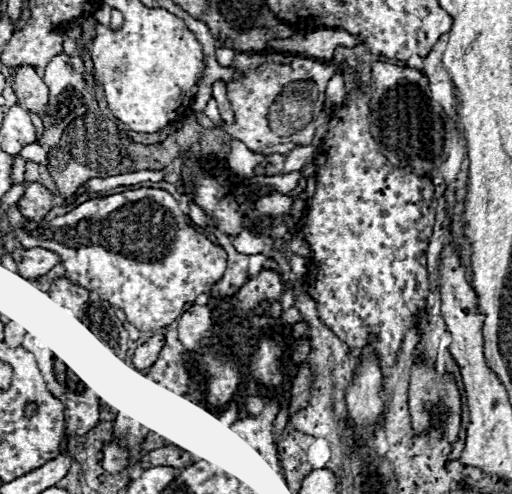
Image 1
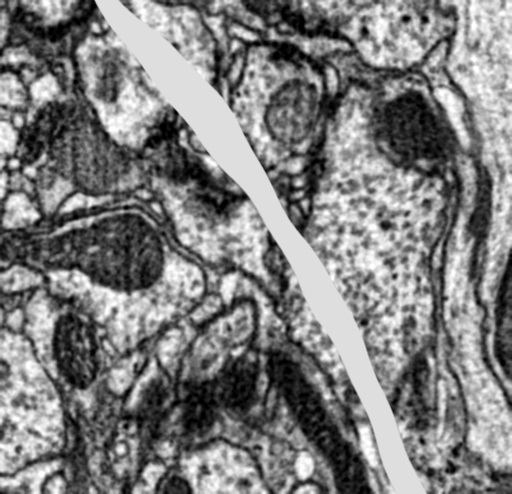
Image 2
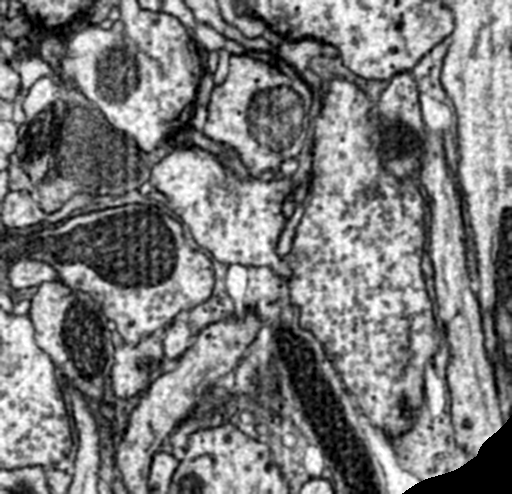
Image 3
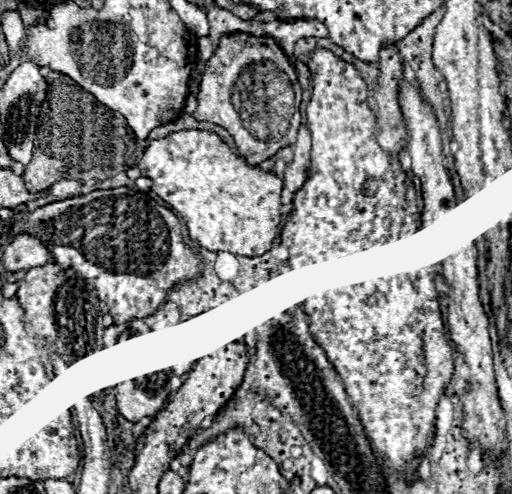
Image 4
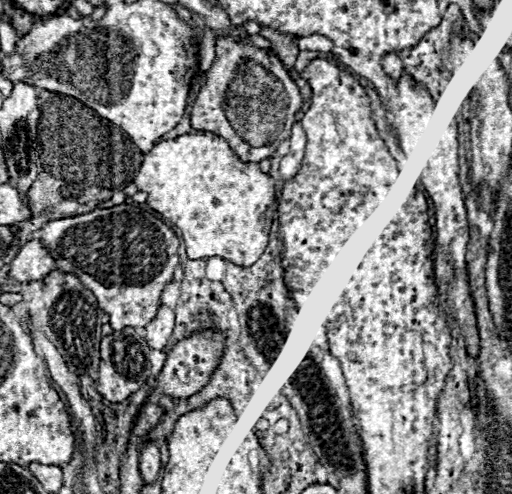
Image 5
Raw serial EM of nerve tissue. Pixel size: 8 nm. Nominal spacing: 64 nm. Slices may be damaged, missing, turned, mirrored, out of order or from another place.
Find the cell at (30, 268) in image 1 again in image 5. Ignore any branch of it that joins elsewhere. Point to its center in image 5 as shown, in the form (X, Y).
(35, 261)

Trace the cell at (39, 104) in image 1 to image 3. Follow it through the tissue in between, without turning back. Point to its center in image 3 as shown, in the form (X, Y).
(8, 85)

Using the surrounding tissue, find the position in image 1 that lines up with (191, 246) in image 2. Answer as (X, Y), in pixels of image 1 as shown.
(213, 226)

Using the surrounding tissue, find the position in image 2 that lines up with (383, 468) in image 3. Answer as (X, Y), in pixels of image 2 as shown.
(373, 474)

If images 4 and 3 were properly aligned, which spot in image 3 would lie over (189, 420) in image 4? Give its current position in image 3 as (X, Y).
(178, 401)

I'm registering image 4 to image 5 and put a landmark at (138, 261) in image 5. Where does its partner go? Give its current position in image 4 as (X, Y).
(140, 252)

